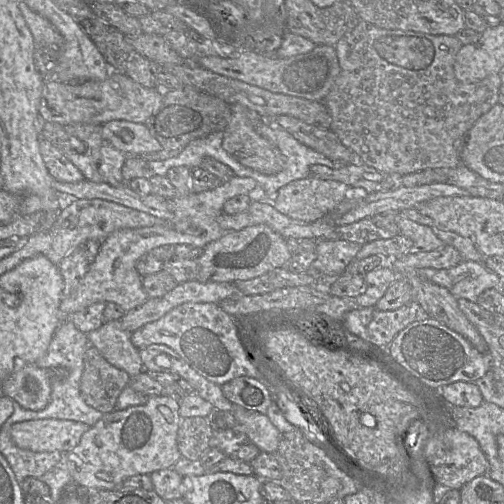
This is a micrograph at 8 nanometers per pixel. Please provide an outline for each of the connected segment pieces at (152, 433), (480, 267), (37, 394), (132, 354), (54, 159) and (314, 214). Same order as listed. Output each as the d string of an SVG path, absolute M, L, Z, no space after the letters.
M168 395L151 396L143 405L106 413L90 427L79 444L66 454L66 467L78 493L114 490L131 476L173 468L182 457L177 445L182 420L179 404Z
M462 260L458 265L451 268L445 269L426 268L419 269L418 271L421 271L421 273L424 274L424 276L429 281L445 287L457 299L464 298L475 303L477 303L477 299L482 292L491 288L499 288L503 283L503 280L499 275L487 269L484 266L484 263L476 261Z
M36 363L16 369L2 383L2 391L28 410L42 410L50 402L54 378L65 377L62 368L39 367Z
M120 320L105 322L100 328L87 335L91 345L95 346L111 365L126 371L131 377L144 371L139 349L132 344L131 333L122 328Z
M40 138L39 150L51 176L60 182L80 182L85 179L82 172L49 140Z
M308 177L281 187L271 202L277 211L292 219L313 222L342 202L347 188L339 181Z

